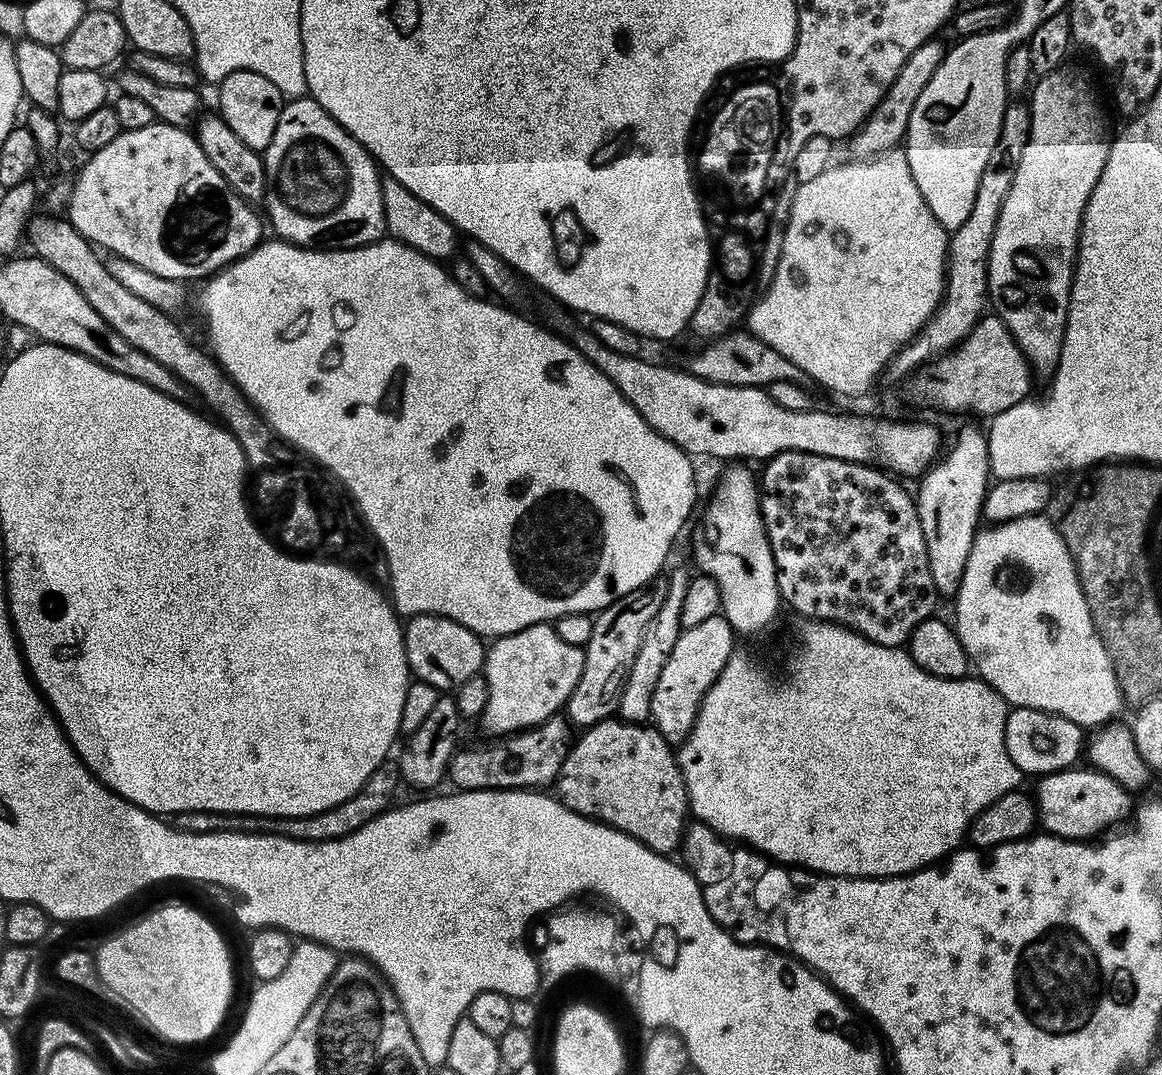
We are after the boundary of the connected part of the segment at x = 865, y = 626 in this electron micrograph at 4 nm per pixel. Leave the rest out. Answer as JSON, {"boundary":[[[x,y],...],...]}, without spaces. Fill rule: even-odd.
{"boundary":[[[783,452],[773,456],[763,465],[764,477],[761,475],[758,480],[760,517],[764,520],[770,550],[774,554],[780,598],[787,607],[789,604],[798,615],[808,616],[804,618],[809,621],[825,620],[827,624],[843,624],[851,632],[859,632],[870,642],[887,648],[899,648],[907,645],[916,627],[935,613],[932,611],[936,608],[938,597],[934,578],[930,578],[930,558],[926,558],[926,538],[922,538],[922,522],[918,522],[918,510],[913,493],[907,492],[900,485],[903,483],[893,478],[887,471],[872,467],[876,466],[871,463],[851,464],[838,458],[826,458],[822,454],[806,454],[805,452]]]}

